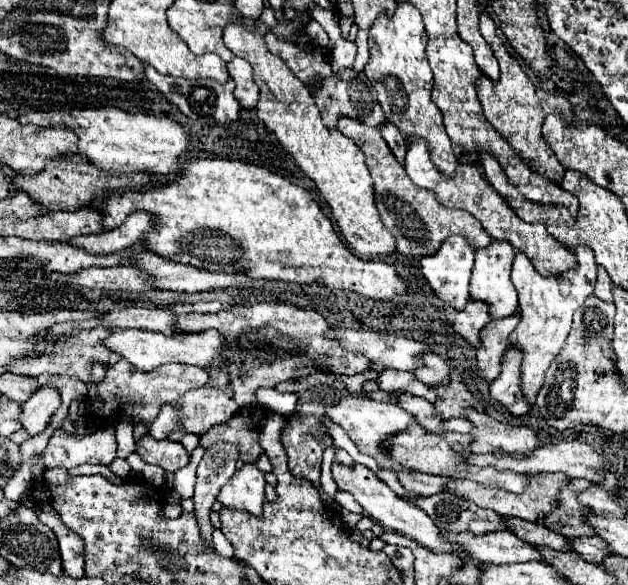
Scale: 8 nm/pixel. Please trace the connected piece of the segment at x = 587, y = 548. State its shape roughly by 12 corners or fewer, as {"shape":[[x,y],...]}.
{"shape":[[598,536],[572,538],[574,550],[594,564],[602,564],[612,552]]}

